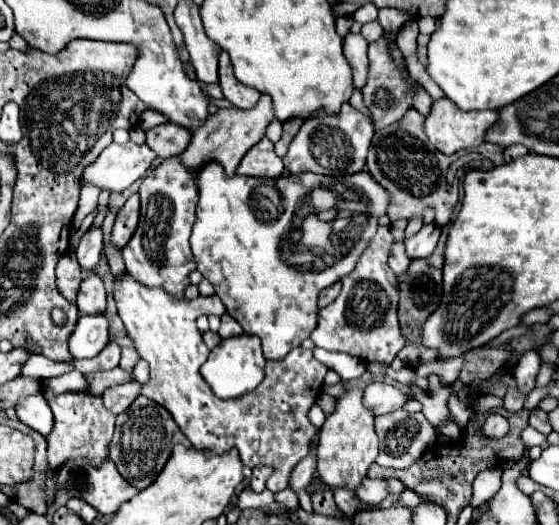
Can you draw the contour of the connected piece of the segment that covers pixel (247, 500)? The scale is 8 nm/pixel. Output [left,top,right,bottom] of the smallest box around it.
[237,489,273,509]

